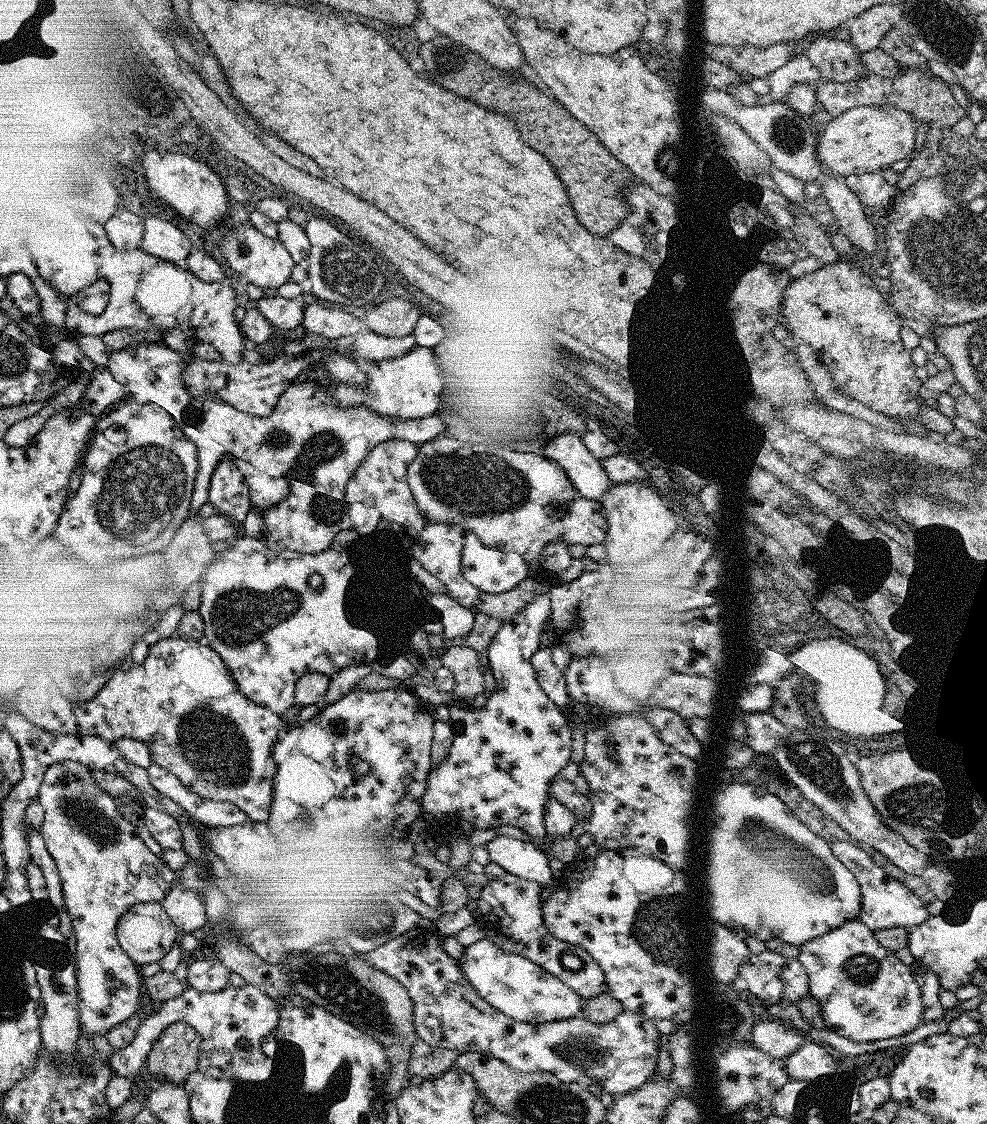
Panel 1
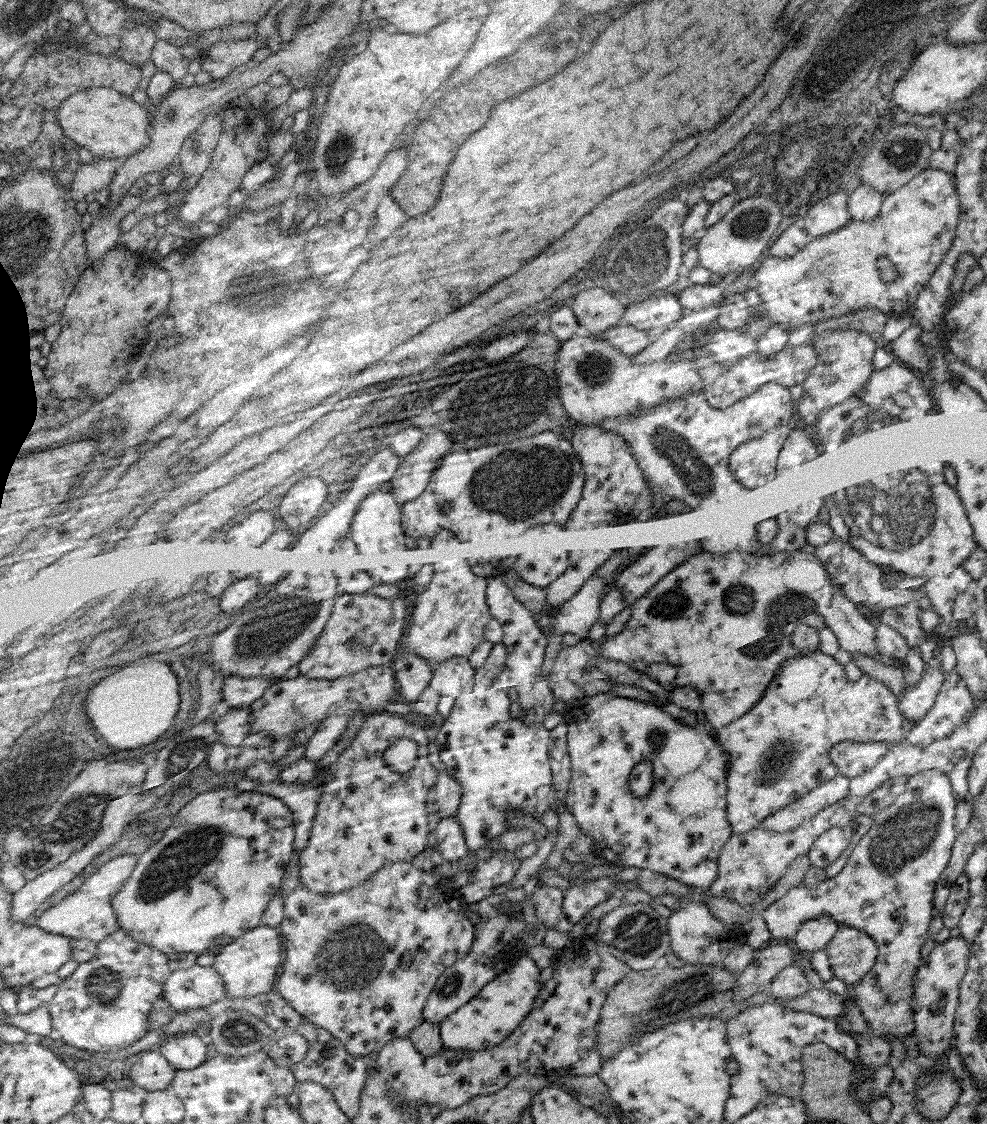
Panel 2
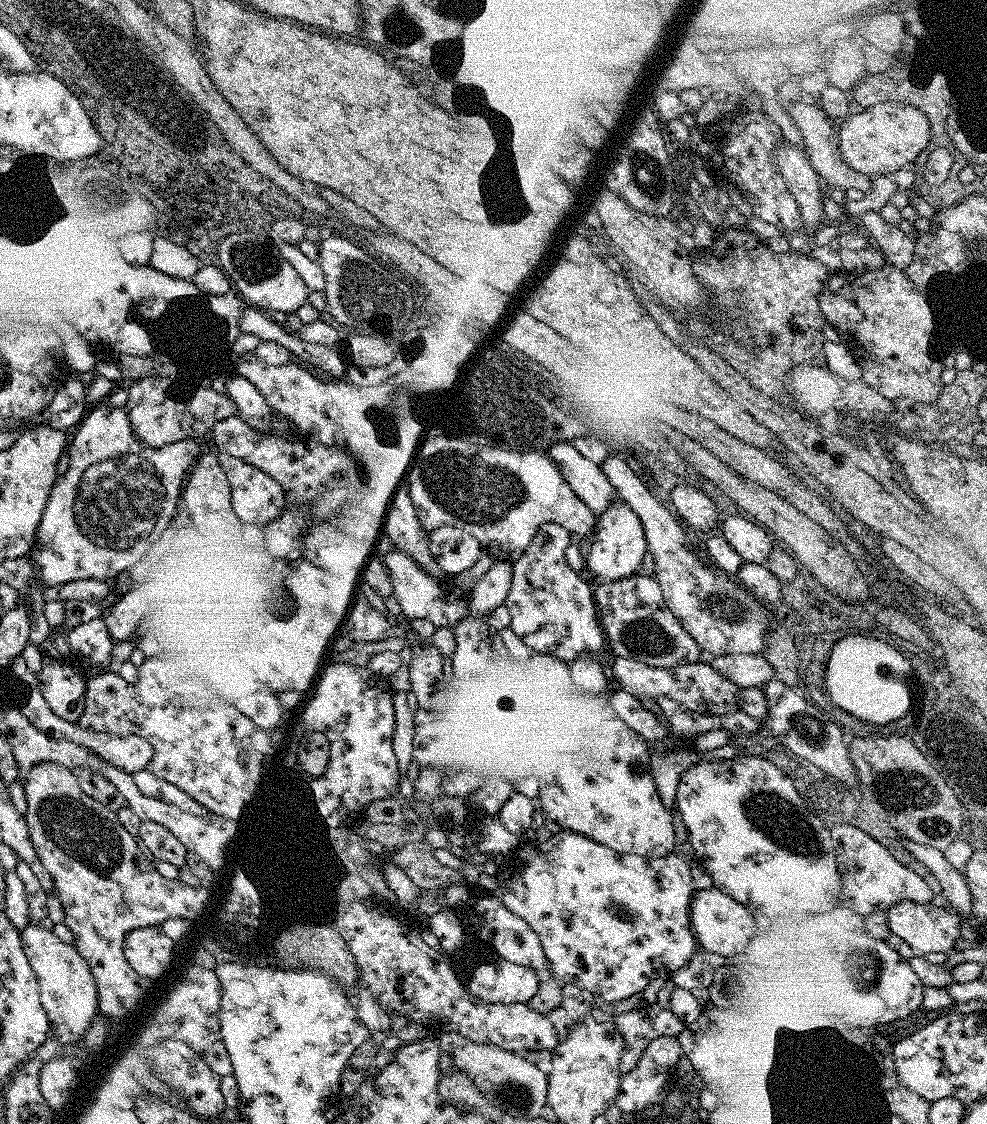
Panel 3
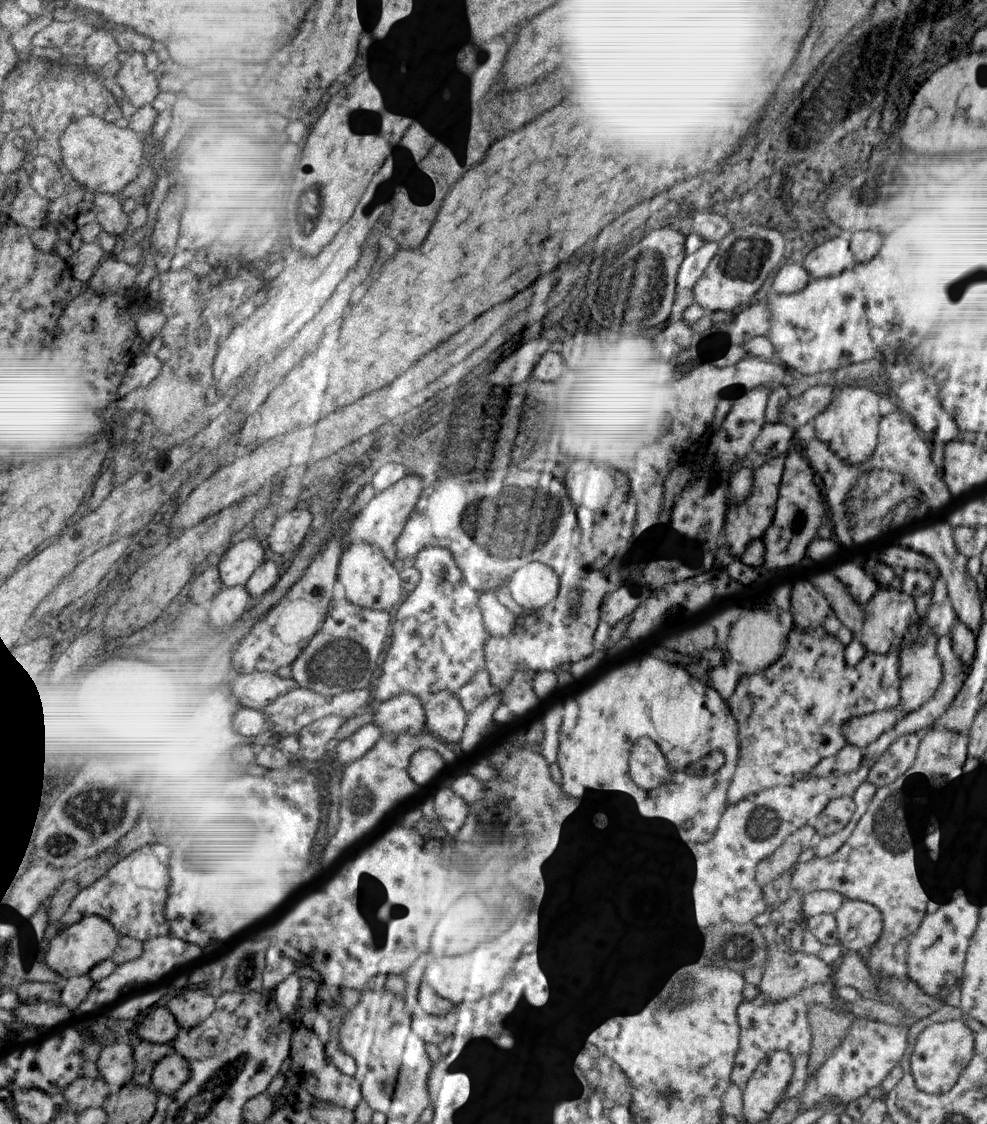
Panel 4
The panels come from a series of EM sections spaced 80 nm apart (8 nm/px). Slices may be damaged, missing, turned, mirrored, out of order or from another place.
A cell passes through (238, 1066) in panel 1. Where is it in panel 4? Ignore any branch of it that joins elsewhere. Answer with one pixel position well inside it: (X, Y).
(763, 1027)

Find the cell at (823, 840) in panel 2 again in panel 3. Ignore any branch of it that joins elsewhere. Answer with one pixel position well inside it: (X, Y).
(158, 839)

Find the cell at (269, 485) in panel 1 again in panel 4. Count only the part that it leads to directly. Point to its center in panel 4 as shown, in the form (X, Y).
(746, 521)

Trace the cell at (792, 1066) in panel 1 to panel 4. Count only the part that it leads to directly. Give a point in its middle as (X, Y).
(158, 1028)

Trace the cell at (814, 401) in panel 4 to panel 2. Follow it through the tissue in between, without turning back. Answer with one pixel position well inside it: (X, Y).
(723, 384)

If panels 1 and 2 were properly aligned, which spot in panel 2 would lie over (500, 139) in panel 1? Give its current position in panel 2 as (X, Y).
(504, 120)

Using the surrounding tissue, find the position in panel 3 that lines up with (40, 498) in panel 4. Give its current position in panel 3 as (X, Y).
(947, 484)

